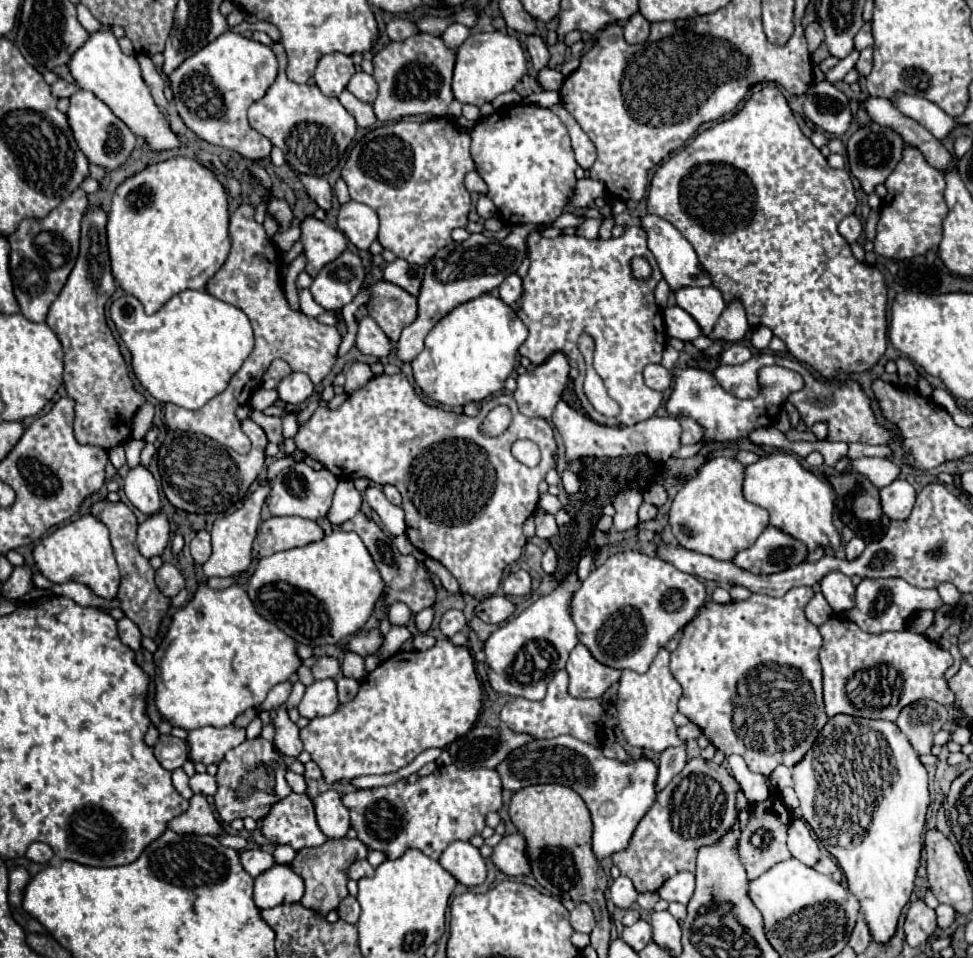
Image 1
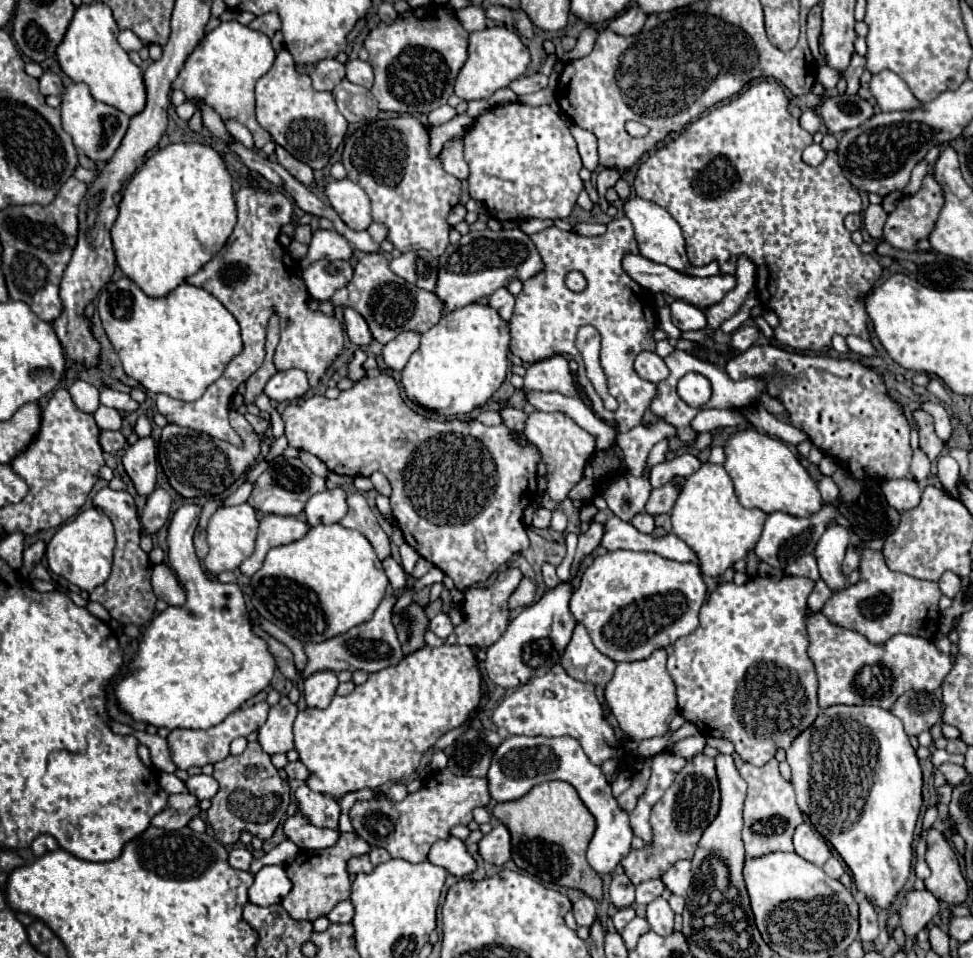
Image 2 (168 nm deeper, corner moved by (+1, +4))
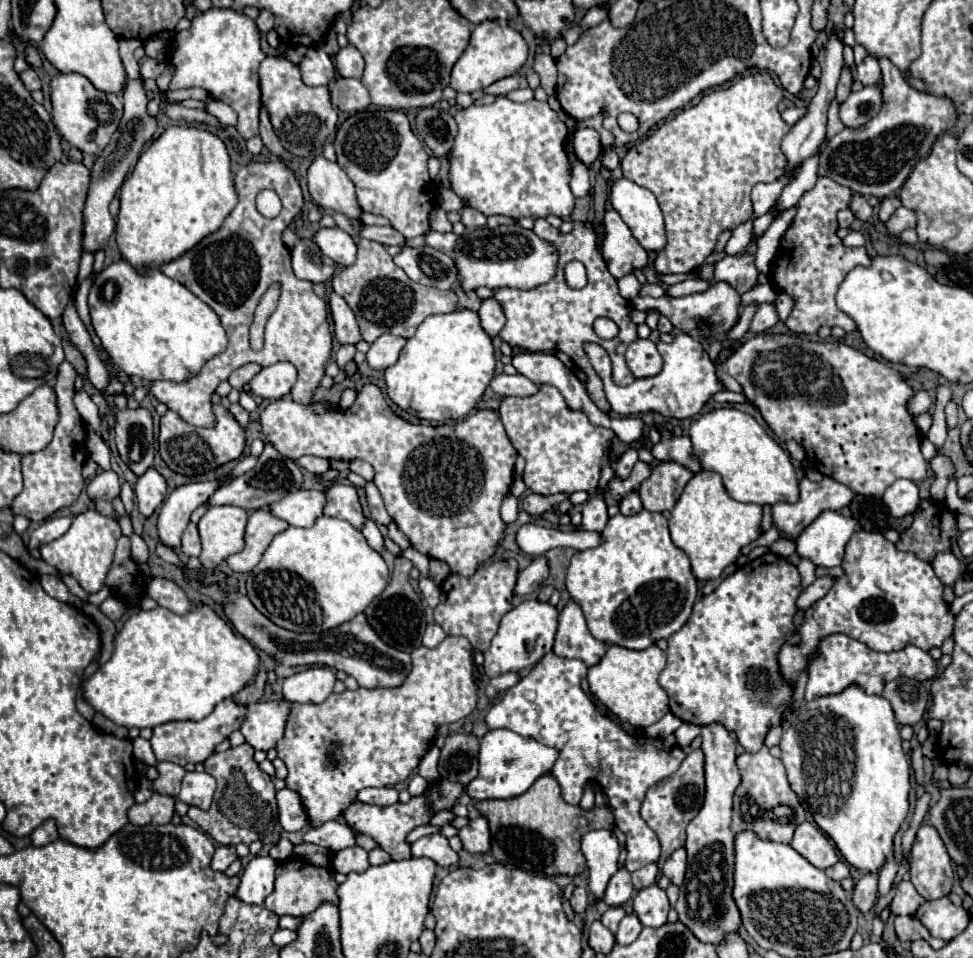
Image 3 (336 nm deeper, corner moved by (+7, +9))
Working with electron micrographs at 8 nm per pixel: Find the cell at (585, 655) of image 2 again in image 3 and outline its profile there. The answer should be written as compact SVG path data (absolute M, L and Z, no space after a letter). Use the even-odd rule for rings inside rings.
M570 600L558 618L558 632L552 648L554 654L564 658L580 658L586 666L594 666L606 654L606 648L606 642L600 642L590 634L582 608Z

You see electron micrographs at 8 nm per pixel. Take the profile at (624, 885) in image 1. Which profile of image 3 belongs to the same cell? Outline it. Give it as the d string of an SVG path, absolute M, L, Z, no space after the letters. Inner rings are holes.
M620 868L608 882L608 888L604 892L604 904L606 906L622 906L626 900L630 900L634 892L634 886L630 882L630 872L626 868Z

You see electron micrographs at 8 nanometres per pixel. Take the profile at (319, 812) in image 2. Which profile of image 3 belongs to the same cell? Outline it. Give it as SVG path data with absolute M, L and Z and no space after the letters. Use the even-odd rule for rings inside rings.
M282 788L276 792L278 800L278 820L286 832L298 832L308 826L308 818L304 816L304 808L300 808L300 796L296 792Z

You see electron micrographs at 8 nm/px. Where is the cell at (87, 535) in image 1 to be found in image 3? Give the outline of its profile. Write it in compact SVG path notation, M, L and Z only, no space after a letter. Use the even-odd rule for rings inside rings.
M86 510L76 516L72 528L62 538L40 546L40 554L46 564L58 568L62 574L76 578L88 594L94 594L104 586L106 574L114 560L118 538L120 538L120 526L116 518L102 516L100 512L94 510Z

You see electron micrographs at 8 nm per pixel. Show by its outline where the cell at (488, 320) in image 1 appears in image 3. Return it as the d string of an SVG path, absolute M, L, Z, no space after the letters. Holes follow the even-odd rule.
M454 310L450 314L436 314L428 316L416 330L412 338L406 340L398 362L384 370L386 394L388 398L398 404L400 410L420 418L444 424L446 420L460 420L468 416L476 402L482 398L484 390L488 388L488 380L494 376L494 348L492 338L480 328L480 318L472 310Z

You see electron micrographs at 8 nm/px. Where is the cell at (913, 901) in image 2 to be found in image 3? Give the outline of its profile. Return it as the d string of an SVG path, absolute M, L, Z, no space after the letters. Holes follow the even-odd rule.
M900 882L896 886L894 898L890 902L890 912L892 914L914 914L916 908L924 904L924 898L916 892L912 882Z

